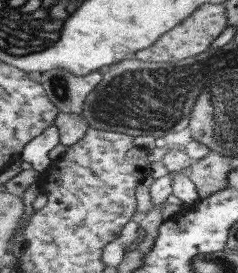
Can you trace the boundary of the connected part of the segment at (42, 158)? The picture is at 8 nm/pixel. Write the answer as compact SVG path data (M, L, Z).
M53 124L48 127L41 135L34 137L25 147L21 150L18 157L19 160L27 161L30 167L36 169L39 173L51 167L53 160L49 158L49 151L59 145L59 130Z

